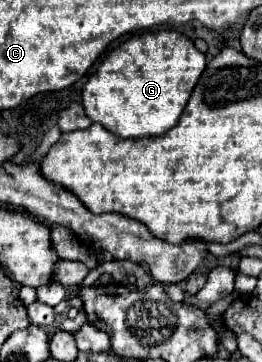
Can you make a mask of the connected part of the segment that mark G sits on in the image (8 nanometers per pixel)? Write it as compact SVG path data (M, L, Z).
M148 30L134 34L128 40L120 42L96 68L82 88L82 106L86 116L92 122L102 124L108 132L122 138L140 138L140 136L160 136L172 126L176 126L192 88L196 86L200 74L206 68L206 58L196 50L194 42L176 30Z

